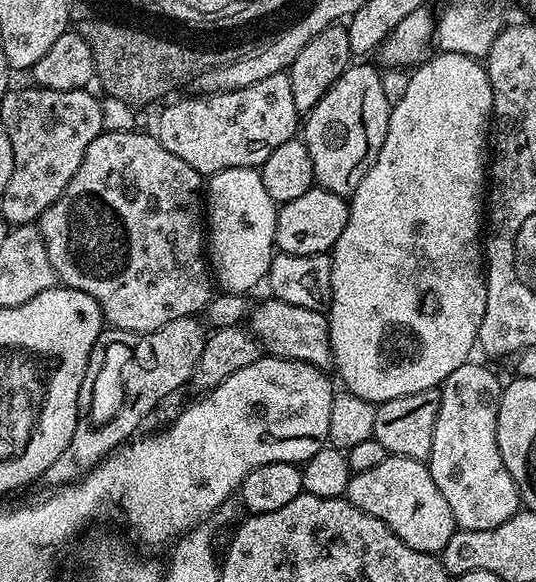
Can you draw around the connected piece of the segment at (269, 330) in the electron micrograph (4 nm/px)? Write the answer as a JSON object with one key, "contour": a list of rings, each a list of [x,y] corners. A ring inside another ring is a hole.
{"contour":[[[270,296],[267,302],[253,307],[248,318],[249,330],[258,337],[262,349],[275,358],[287,358],[297,362],[307,362],[319,368],[326,368],[333,363],[332,344],[330,343],[330,320],[323,311],[312,308],[296,308]]]}

